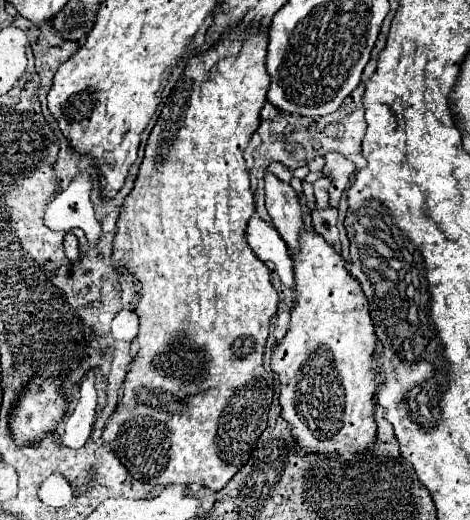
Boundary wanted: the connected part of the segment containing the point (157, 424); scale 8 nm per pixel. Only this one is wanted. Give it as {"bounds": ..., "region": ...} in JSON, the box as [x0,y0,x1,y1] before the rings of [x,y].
{"bounds":[103,29,279,491],"region":[[[231,29],[225,35],[225,39],[217,43],[213,49],[189,59],[185,73],[181,75],[175,89],[167,97],[167,103],[157,119],[157,125],[153,127],[149,135],[145,157],[139,167],[135,187],[125,197],[125,203],[121,205],[121,213],[117,219],[117,237],[113,243],[113,265],[119,273],[131,273],[135,281],[139,283],[139,299],[135,307],[135,313],[139,317],[139,335],[133,341],[137,349],[137,357],[133,359],[131,369],[127,371],[127,377],[123,383],[123,395],[119,399],[115,413],[111,415],[109,425],[103,431],[103,441],[119,457],[119,461],[127,467],[127,471],[143,483],[151,483],[151,485],[199,483],[199,485],[211,487],[213,491],[219,491],[247,463],[249,455],[253,453],[257,445],[259,435],[267,427],[267,411],[273,399],[273,375],[267,373],[263,367],[263,351],[265,351],[265,341],[269,335],[271,317],[277,311],[279,299],[277,299],[277,291],[271,285],[267,265],[259,261],[259,257],[255,257],[255,253],[247,245],[247,239],[243,237],[243,229],[251,213],[255,211],[255,195],[249,187],[249,171],[247,171],[243,153],[261,123],[259,111],[265,105],[267,83],[269,83],[269,77],[265,71],[265,53],[267,53],[267,33],[263,37],[249,39],[249,37],[235,37],[235,29]]]}

